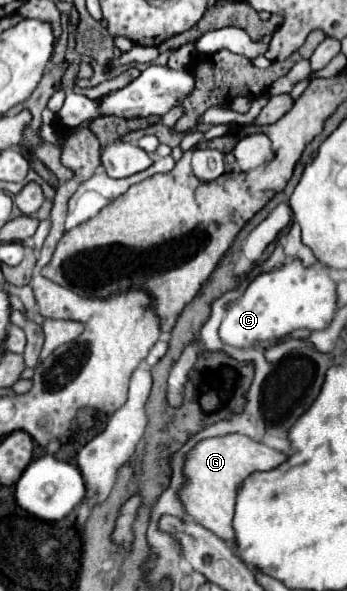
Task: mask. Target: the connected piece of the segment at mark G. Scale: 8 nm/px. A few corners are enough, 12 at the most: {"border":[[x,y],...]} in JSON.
{"border":[[243,434],[197,442],[185,514],[233,546],[233,496],[285,454]]}

